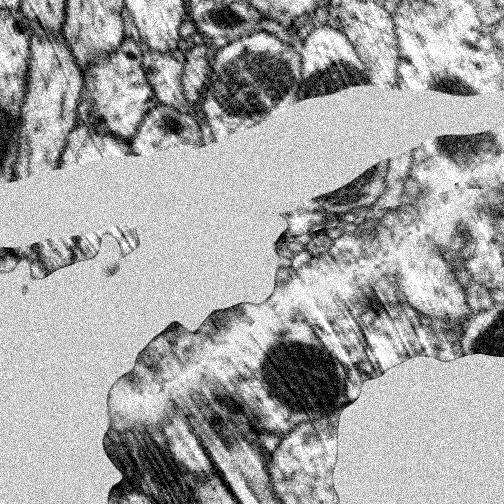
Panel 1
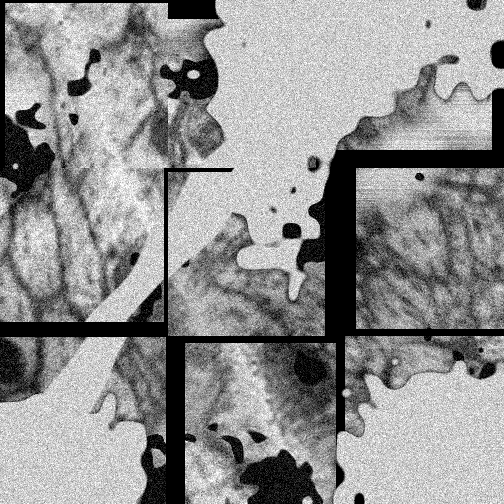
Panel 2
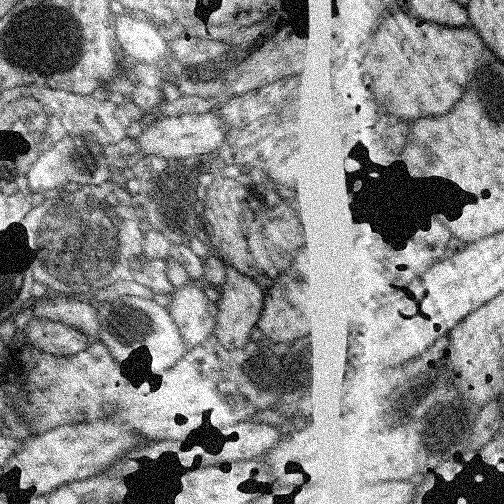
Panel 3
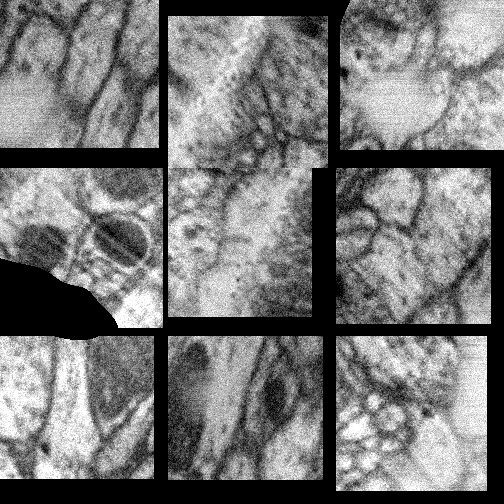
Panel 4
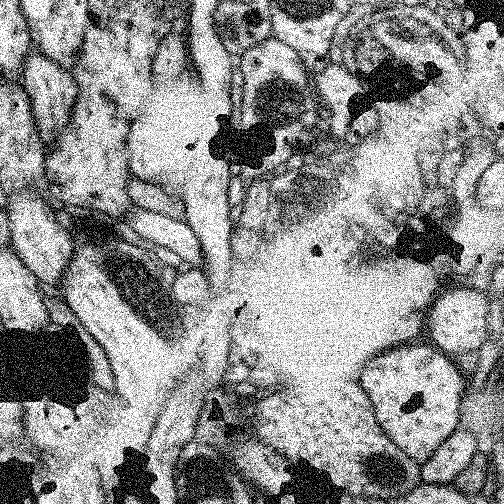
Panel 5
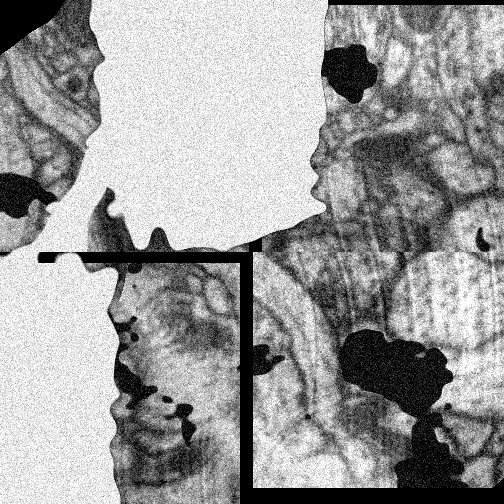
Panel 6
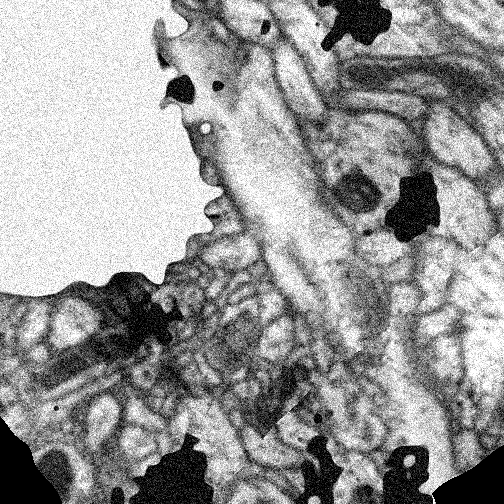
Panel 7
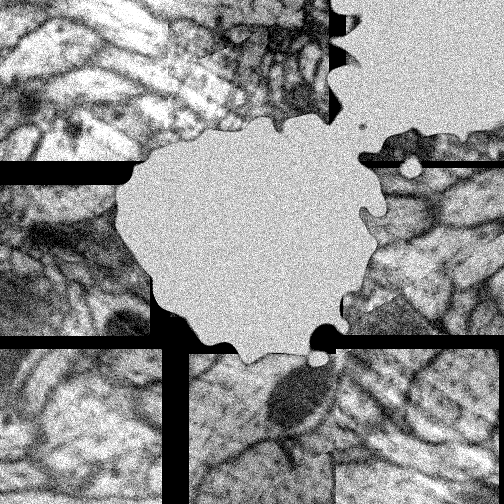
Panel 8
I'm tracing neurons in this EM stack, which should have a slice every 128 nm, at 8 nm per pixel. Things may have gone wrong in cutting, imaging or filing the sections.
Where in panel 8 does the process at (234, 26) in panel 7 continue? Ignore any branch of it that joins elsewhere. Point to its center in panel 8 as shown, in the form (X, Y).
(93, 84)

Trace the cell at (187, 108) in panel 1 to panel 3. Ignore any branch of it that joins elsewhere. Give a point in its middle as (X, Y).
(55, 338)

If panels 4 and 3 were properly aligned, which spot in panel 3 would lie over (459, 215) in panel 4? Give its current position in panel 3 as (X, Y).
(169, 414)

